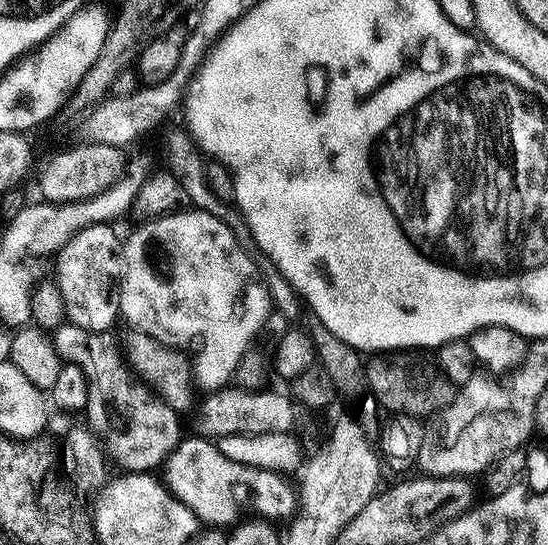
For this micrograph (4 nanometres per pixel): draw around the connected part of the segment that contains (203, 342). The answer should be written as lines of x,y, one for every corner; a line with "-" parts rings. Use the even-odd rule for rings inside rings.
185,208
175,214
164,214
161,218
149,218
141,221
140,226
133,232
122,246
122,277
120,280
120,313
123,321
129,322
132,330
141,330
150,336
154,336
167,346
177,347
190,355
194,378
205,391
221,389
233,381
236,373
236,365
242,360
242,356
253,345
252,337
255,336
262,323
270,313
270,299
268,287
258,277
258,271
253,259
245,253
244,249
234,240
230,228
222,220
210,216
204,210

